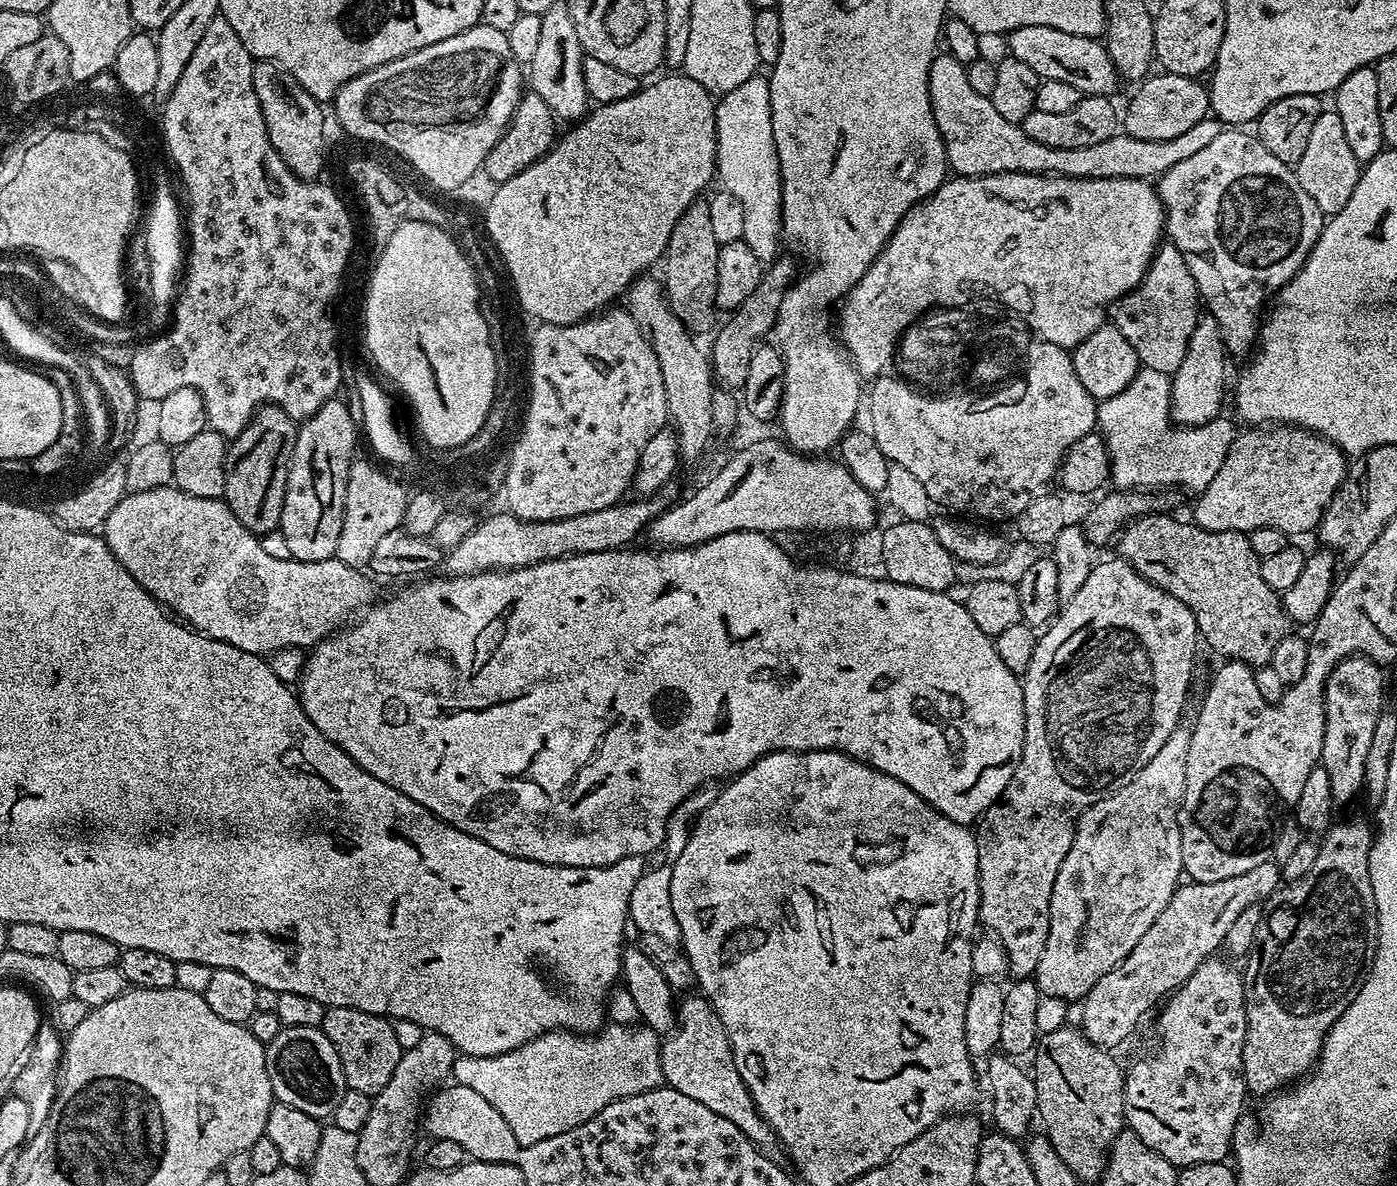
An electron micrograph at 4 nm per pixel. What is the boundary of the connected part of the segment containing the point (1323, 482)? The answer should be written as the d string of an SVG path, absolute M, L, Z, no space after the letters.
M1281 424L1279 426L1252 426L1247 430L1241 431L1234 443L1230 446L1230 454L1226 454L1226 462L1222 462L1218 474L1214 474L1214 478L1210 481L1210 486L1204 489L1195 497L1196 509L1193 510L1191 519L1199 528L1205 528L1211 532L1225 532L1226 530L1234 530L1235 532L1253 532L1258 530L1258 526L1274 526L1274 530L1282 530L1289 538L1296 538L1303 532L1319 529L1320 519L1324 517L1324 512L1330 506L1330 502L1334 498L1340 485L1344 483L1349 475L1346 454L1334 442L1330 442L1326 437L1318 432L1311 432L1309 428L1302 428L1295 424Z

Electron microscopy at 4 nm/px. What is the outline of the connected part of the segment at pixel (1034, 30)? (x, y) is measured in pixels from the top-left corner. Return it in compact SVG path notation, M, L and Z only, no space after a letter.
M1018 26L1006 37L1008 55L1030 66L1041 80L1067 82L1084 96L1113 95L1118 83L1117 71L1105 45L1097 37L1066 34L1066 30L1054 30L1054 26Z

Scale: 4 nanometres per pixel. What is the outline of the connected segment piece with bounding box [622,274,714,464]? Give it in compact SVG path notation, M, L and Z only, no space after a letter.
M652 274L637 276L624 293L622 304L654 350L654 358L658 358L662 386L666 386L668 420L678 438L680 460L692 464L703 454L708 439L714 436L710 412L714 377L709 353L696 345L697 337L680 321L678 314L674 314L668 297L664 295L663 283L657 277L655 280Z

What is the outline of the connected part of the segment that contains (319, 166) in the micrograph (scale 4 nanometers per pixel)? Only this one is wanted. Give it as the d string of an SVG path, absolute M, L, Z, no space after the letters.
M256 60L252 65L254 94L262 106L266 134L282 162L302 180L315 181L324 168L324 112L321 101L311 96L280 64Z

